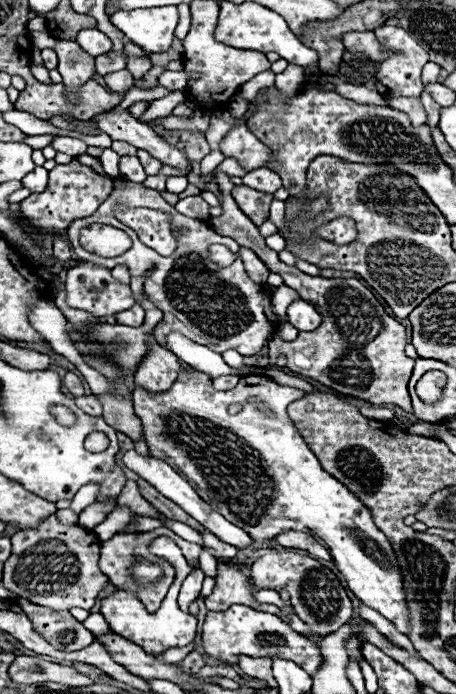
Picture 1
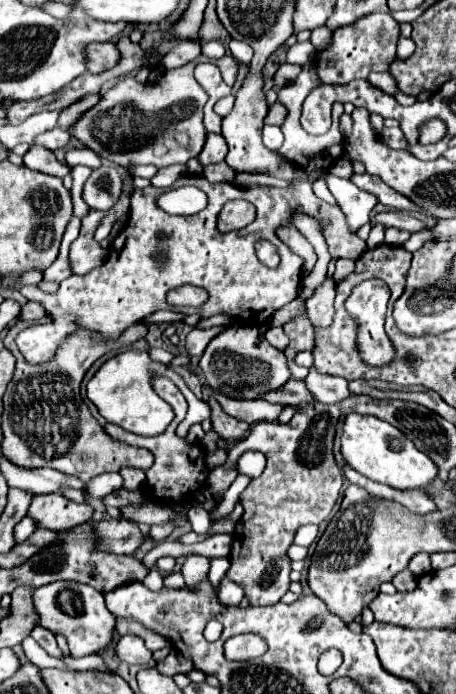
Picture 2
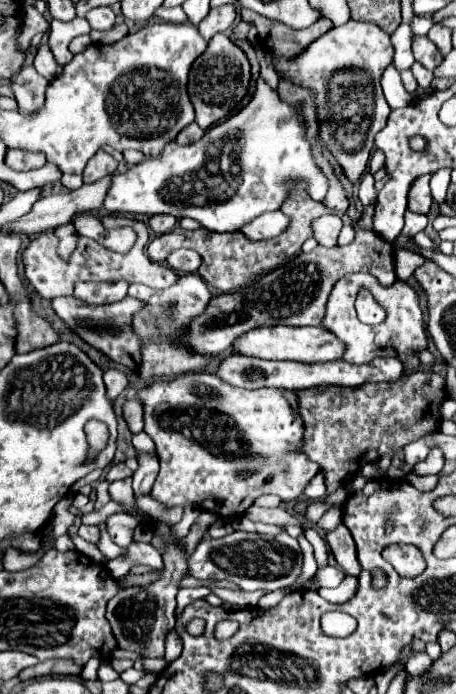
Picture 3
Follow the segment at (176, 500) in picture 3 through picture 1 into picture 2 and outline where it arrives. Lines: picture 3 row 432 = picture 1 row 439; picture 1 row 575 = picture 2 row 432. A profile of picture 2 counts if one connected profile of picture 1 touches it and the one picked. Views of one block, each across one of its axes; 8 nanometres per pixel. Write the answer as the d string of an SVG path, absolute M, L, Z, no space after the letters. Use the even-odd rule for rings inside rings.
M354 412L348 414L344 418L340 444L342 444L342 456L356 472L364 474L374 482L382 482L398 490L408 490L408 488L428 490L430 482L438 472L436 464L426 454L416 450L414 444L402 432L398 432L398 428L374 416L364 416Z

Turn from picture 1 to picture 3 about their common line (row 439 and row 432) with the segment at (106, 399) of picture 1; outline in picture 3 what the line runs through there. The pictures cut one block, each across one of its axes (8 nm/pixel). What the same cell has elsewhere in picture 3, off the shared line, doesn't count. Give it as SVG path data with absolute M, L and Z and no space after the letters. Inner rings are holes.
M134 398L134 400L124 402L124 406L122 406L122 416L124 416L124 420L126 420L126 424L128 424L128 430L130 430L132 434L142 432L144 420L142 420L142 404L140 404L140 400Z

